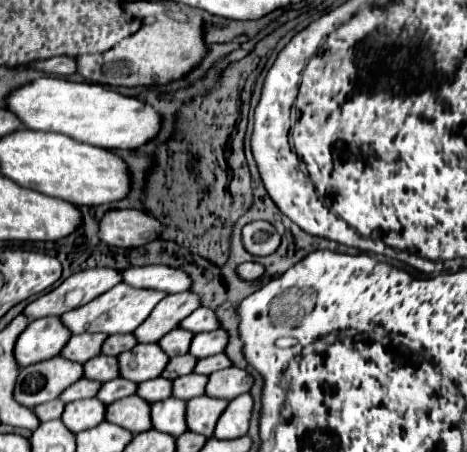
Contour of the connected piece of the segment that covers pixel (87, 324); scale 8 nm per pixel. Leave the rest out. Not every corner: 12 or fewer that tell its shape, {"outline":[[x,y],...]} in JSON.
{"outline":[[119,283],[61,319],[73,335],[131,333],[165,291]]}

